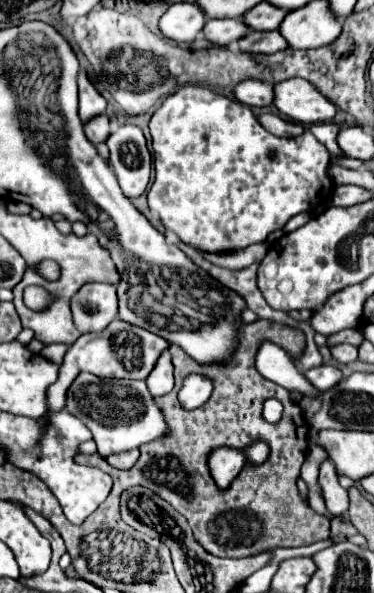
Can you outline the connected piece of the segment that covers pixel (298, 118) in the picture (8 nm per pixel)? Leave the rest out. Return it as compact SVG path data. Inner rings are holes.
M290 78L274 86L274 108L300 124L328 122L334 118L336 108L304 78Z

